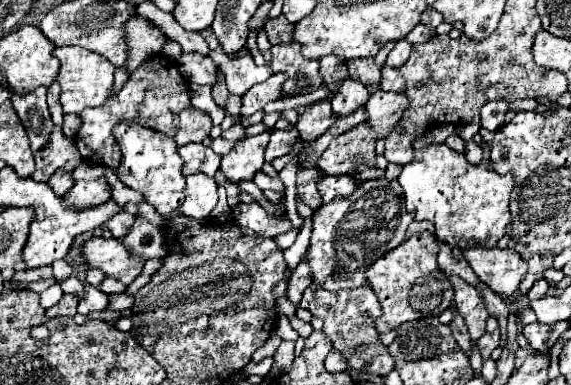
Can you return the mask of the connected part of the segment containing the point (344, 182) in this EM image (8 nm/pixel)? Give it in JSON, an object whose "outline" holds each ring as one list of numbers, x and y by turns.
{"outline":[[350,175,322,177,318,182,318,192,322,196,322,202,332,202,336,196,350,196,354,192,354,188,358,186,358,182]]}

